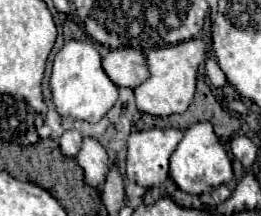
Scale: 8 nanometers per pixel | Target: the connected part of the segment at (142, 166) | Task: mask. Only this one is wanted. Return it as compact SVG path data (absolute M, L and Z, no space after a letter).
M150 128L132 132L128 136L128 180L144 188L160 186L168 178L170 154L182 136L182 130L176 128Z

